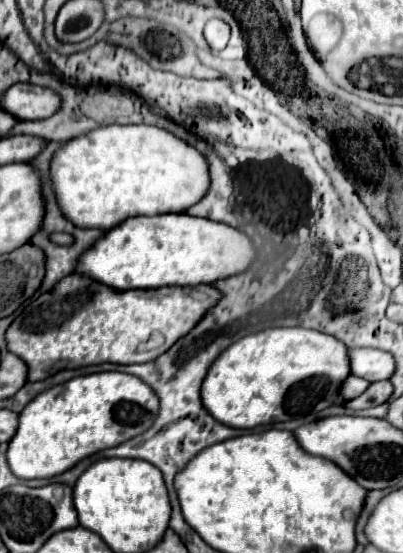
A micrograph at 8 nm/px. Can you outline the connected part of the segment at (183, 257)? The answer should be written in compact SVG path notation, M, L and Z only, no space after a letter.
M169 213L153 217L131 217L109 229L83 257L75 273L83 273L107 287L115 289L153 289L167 285L199 285L213 283L245 271L255 259L251 239L229 227L187 213Z

